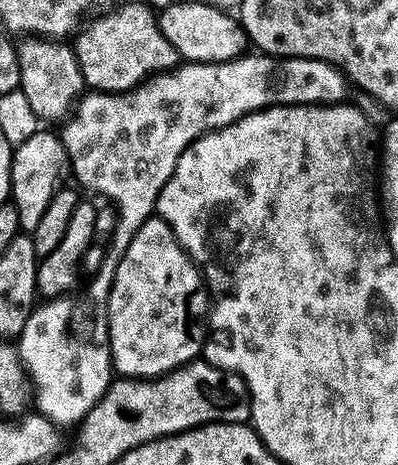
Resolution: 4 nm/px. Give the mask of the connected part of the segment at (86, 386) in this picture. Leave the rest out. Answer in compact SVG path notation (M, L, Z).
M243 54L235 60L211 64L182 62L176 68L148 77L129 92L87 91L76 105L76 114L61 125L60 137L70 160L69 171L74 172L75 178L84 187L111 200L107 201L116 209L118 221L114 236L105 247L106 254L104 262L100 262L100 270L89 277L90 285L82 293L55 296L42 302L46 304L39 303L28 322L24 322L22 333L16 337L18 359L22 362L25 375L30 377L33 407L38 407L35 408L37 415L48 418L59 429L66 430L69 424L81 424L88 410L92 410L92 406L96 406L108 390L112 379L112 361L106 325L106 300L116 278L116 266L120 266L120 258L124 258L124 250L128 250L128 242L132 242L136 230L140 230L143 222L155 215L160 190L164 182L168 182L172 170L176 170L180 154L184 154L187 146L193 140L199 140L205 132L216 132L262 108L277 104L341 104L347 99L345 74L327 61L303 56L253 55Z

